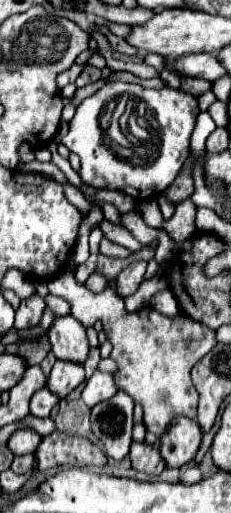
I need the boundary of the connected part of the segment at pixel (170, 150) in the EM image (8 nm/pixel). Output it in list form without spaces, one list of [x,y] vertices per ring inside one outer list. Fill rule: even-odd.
[[[110,82],[82,100],[70,130],[58,144],[80,156],[80,178],[96,190],[118,190],[134,200],[164,192],[188,158],[188,140],[198,116],[198,100],[182,90],[150,90],[140,84]]]

